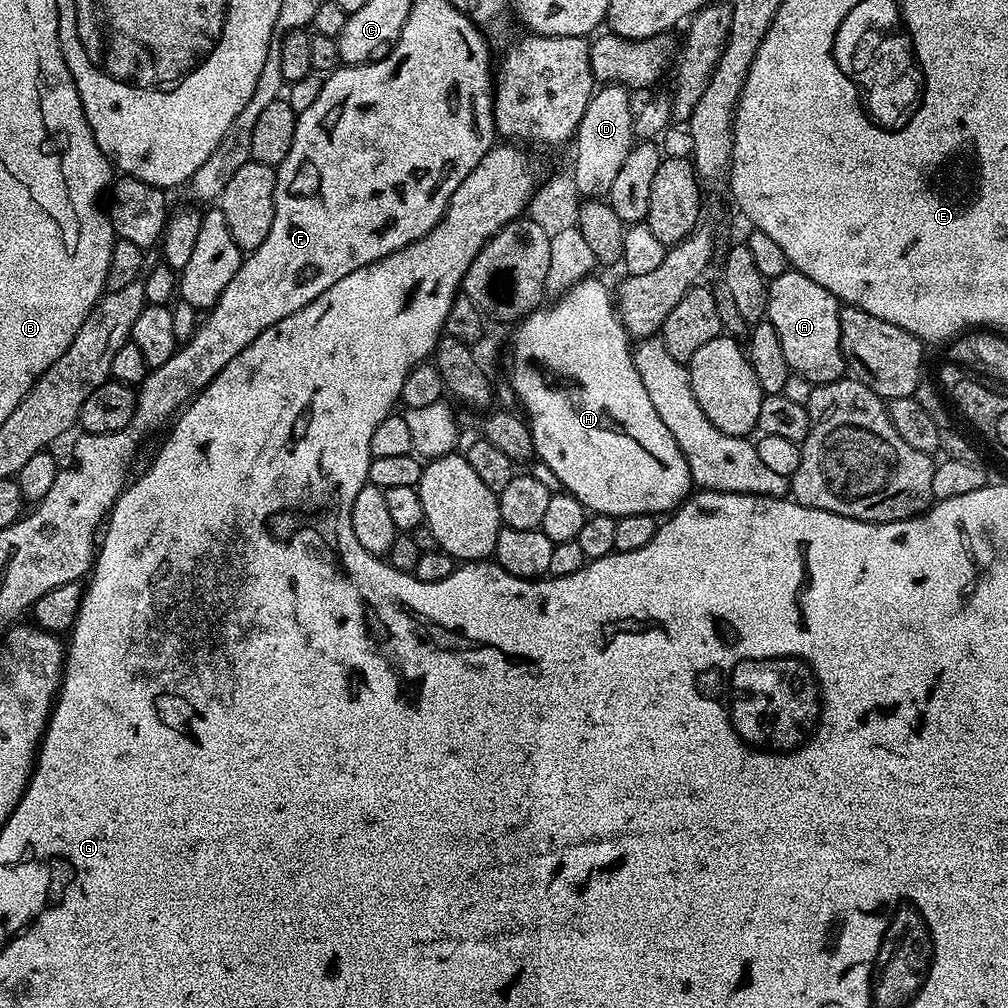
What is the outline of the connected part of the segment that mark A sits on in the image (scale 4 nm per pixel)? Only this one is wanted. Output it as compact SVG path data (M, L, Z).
M787 270L780 277L774 277L770 280L768 286L768 311L766 319L774 326L774 330L778 330L778 342L782 342L782 354L786 354L786 362L791 371L797 372L802 378L806 378L812 385L829 384L835 380L841 379L845 375L846 365L844 363L844 351L840 348L840 309L842 305L840 301L835 300L830 294L830 290L822 290L822 286L818 286L818 282L814 282L814 278L806 278L806 274L795 270Z

